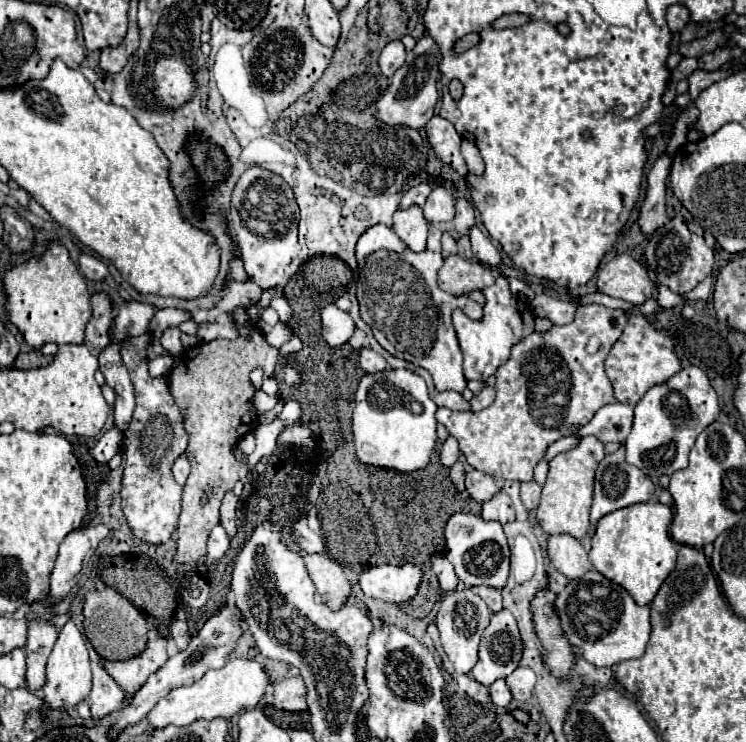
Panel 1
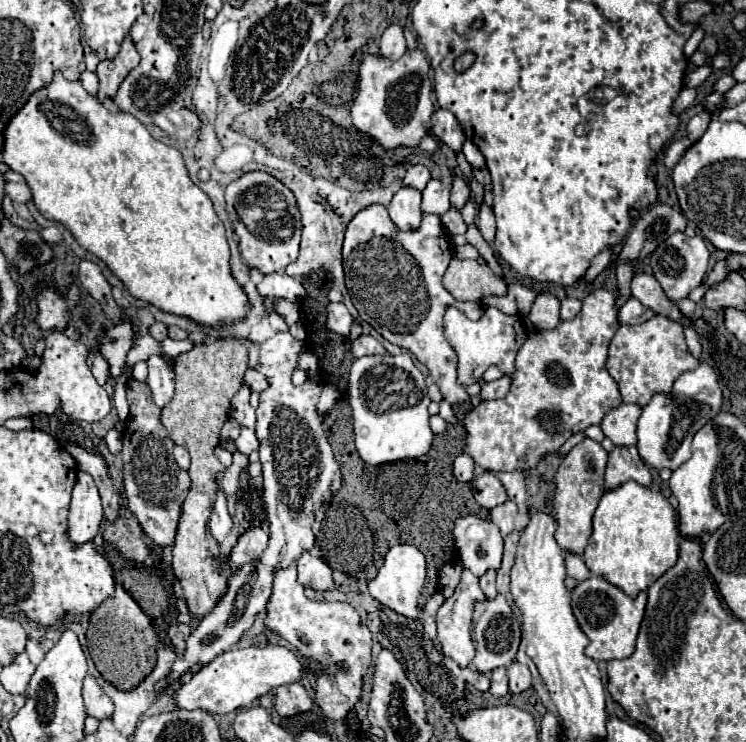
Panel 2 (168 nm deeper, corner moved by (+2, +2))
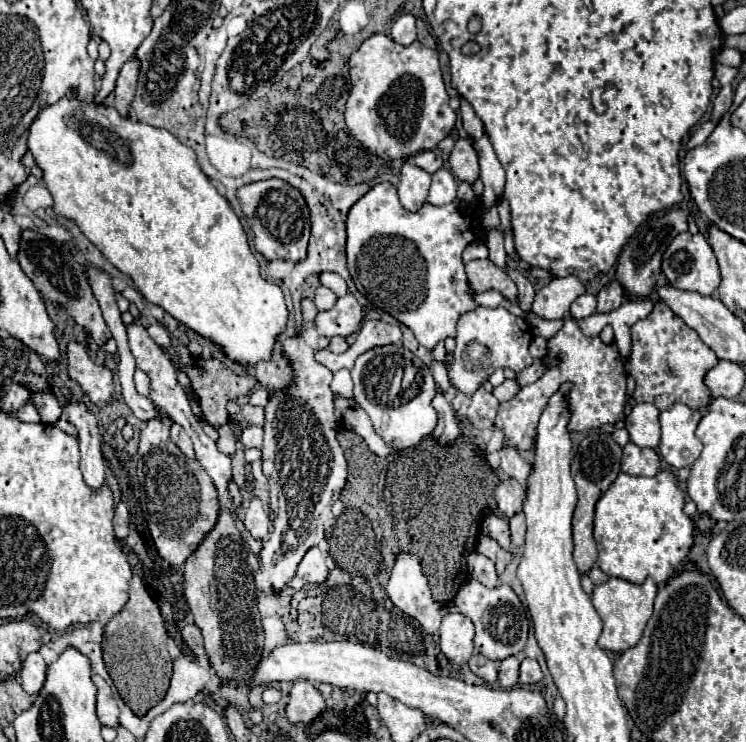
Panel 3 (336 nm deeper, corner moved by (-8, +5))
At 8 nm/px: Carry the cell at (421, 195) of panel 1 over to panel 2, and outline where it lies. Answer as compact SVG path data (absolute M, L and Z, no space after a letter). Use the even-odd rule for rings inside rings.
M413 165L403 177L403 185L423 191L425 185L429 183L429 179L431 179L431 175L429 175L429 169L425 165Z

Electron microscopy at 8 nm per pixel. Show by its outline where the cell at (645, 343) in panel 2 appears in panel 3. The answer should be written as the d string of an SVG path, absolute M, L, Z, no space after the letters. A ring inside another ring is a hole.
M657 302L651 314L631 328L633 352L625 364L627 372L635 378L635 402L651 402L661 412L681 402L691 410L703 410L711 402L711 392L705 386L705 374L717 366L717 354L689 328L665 302Z

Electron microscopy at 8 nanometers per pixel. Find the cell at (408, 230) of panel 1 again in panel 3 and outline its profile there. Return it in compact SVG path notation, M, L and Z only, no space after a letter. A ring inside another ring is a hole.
M405 162L399 174L399 200L403 204L403 208L407 208L409 212L419 210L425 200L427 200L427 192L431 186L431 174L427 174L423 168Z

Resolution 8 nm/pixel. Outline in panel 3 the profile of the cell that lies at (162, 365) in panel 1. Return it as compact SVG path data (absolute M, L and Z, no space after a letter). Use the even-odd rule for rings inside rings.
M141 370L135 372L135 390L141 396L149 396L149 380L147 380L147 374L141 372Z

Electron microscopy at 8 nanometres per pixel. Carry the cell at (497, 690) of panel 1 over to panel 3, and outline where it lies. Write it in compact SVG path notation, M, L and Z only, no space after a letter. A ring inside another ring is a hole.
M509 656L499 662L499 684L503 688L513 688L519 682L519 658Z

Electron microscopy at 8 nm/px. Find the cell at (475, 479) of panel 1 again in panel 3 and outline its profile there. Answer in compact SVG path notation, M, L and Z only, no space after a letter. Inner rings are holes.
M513 478L501 480L499 486L495 488L497 506L499 506L499 510L501 510L505 516L509 516L509 518L521 512L523 496L525 496L523 486L521 486L517 480L513 480Z

